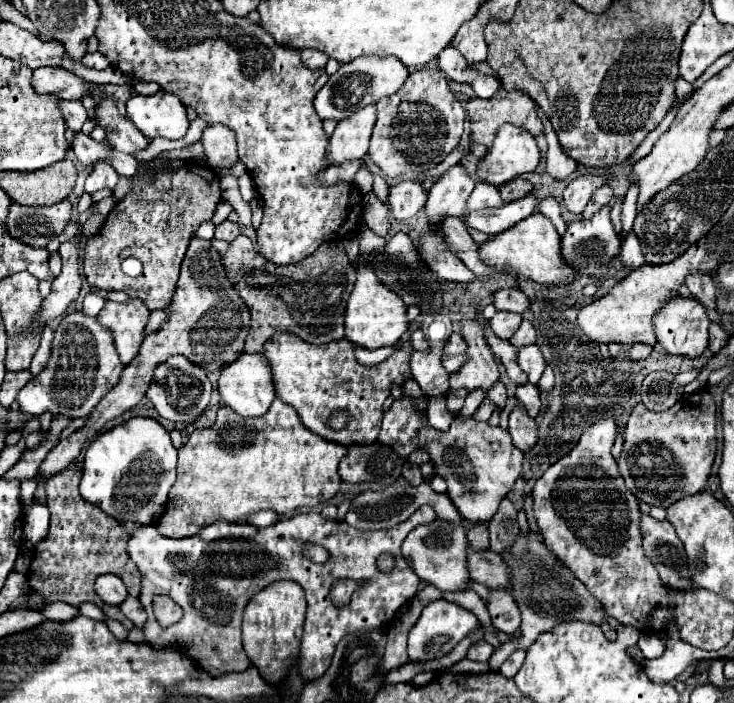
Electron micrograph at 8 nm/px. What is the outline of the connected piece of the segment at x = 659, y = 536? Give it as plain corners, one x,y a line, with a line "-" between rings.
642,513
640,529
642,529
644,553
658,569
662,585
666,585
668,589
688,587
690,579
686,571
686,553
672,523
658,521

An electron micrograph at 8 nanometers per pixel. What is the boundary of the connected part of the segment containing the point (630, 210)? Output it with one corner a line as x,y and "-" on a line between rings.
630,185
624,205
622,205
622,239
626,237
626,231
632,229
632,221
636,217
636,203
638,203
638,185

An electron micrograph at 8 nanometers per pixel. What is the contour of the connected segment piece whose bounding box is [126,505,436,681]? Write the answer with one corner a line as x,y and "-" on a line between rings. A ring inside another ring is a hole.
424,505
406,521
390,529
360,531
344,521
328,521
318,513
298,513
290,519
280,519
278,525
266,529
248,523
230,525
228,521
216,521
206,525
194,537
182,539
162,537
154,525
142,525
128,537
126,551
142,573
140,601
148,613
148,621
142,627
144,637
154,647
162,647
180,637
184,645
192,647
190,655
212,673
244,671
250,665
240,641
240,623
246,603
266,585
278,579
292,579
300,583
308,599
300,647
300,673
308,681
318,679
330,667
334,647
344,635
390,625
396,611
416,595
420,579
402,557
400,545
416,525
434,519
434,509
-
304,541
326,547
330,559
322,565
306,561
300,551
300,543
-
382,553
394,555
396,565
390,573
382,573
376,565
-
338,579
368,581
368,585
356,589
350,603
338,609
328,599
330,585
-
158,593
172,597
184,609
182,621
168,629
162,629
152,615
152,595

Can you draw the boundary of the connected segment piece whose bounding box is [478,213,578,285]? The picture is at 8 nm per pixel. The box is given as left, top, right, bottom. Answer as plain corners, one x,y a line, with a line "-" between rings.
532,213
530,217
522,219
512,229
506,229
506,231
486,239
484,243
478,245
478,255
496,273
502,273
502,275
514,273
518,277
524,275
542,285
568,283
578,277
570,267
564,265
564,261
560,257
560,235
542,213

